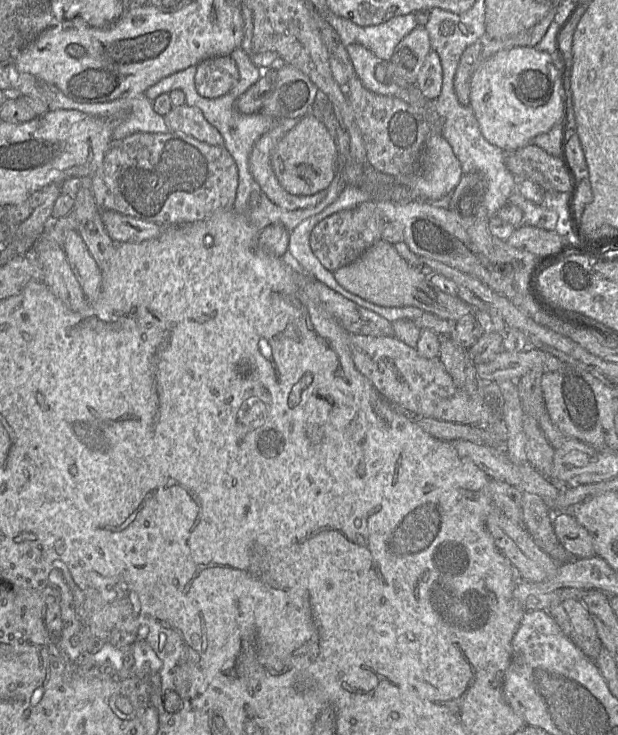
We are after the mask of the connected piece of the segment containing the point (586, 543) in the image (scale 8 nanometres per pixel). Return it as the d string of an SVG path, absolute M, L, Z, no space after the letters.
M559 512L553 516L554 533L562 547L577 558L591 558L595 556L592 535L573 515Z

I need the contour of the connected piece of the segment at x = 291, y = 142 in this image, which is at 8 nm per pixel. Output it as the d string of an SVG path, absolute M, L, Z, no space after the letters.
M308 112L279 140L271 165L280 185L293 195L312 195L329 187L337 171L336 142L323 122Z

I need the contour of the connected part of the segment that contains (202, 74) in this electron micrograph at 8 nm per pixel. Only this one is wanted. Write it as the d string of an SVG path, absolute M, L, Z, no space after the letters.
M230 54L207 58L196 65L194 84L199 95L214 99L230 92L239 81L239 71Z

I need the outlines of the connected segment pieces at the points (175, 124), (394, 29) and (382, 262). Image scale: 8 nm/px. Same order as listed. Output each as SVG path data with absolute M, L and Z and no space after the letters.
M184 104L163 116L173 132L181 132L213 146L224 146L221 133L211 125L197 107Z
M314 10L335 29L344 46L362 45L386 63L390 61L396 46L418 26L415 13L396 16L378 25L361 27L336 16L330 10Z
M383 240L376 242L356 260L333 273L343 287L380 306L414 306L452 321L475 312L475 309L458 295L449 295L433 285L429 279L430 275L405 260L397 252L394 244Z

